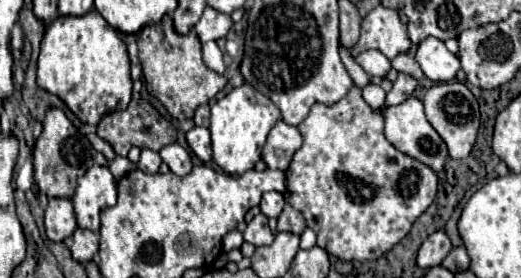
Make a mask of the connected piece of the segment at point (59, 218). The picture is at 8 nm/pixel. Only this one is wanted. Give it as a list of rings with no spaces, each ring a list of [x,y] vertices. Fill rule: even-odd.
[[[51,198],[45,210],[45,232],[51,242],[63,242],[77,230],[73,204],[69,198]]]

